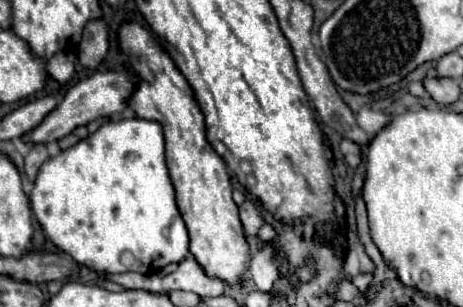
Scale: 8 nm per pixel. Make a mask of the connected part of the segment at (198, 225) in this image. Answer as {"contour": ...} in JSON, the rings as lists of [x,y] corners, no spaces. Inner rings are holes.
{"contour":[[[124,24],[120,28],[120,48],[130,56],[134,62],[130,68],[140,76],[140,84],[130,98],[130,108],[136,110],[138,118],[156,120],[164,128],[166,164],[176,190],[178,210],[190,234],[192,256],[210,278],[222,280],[228,286],[240,286],[248,274],[250,246],[240,224],[238,206],[232,200],[226,164],[208,144],[204,114],[196,104],[190,84],[140,24]]]}

